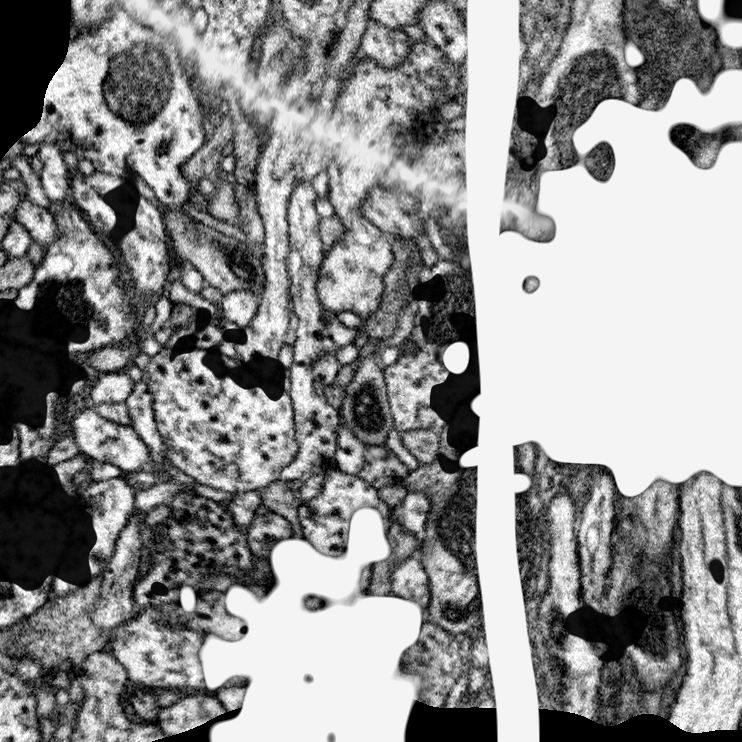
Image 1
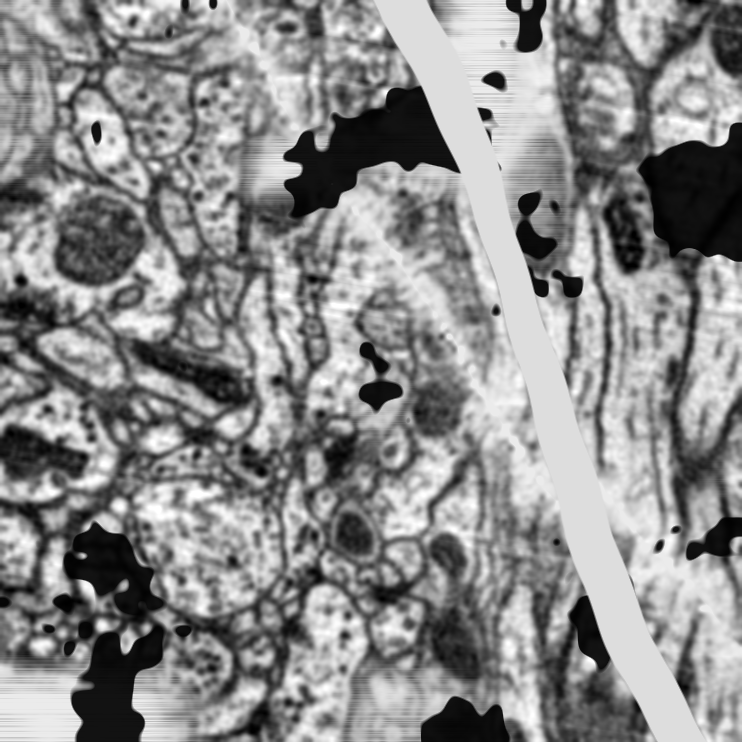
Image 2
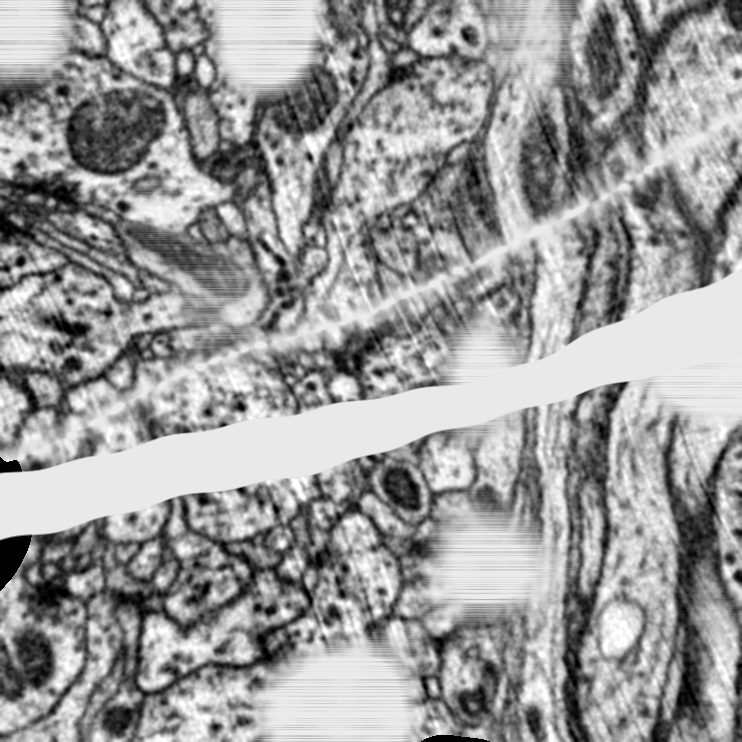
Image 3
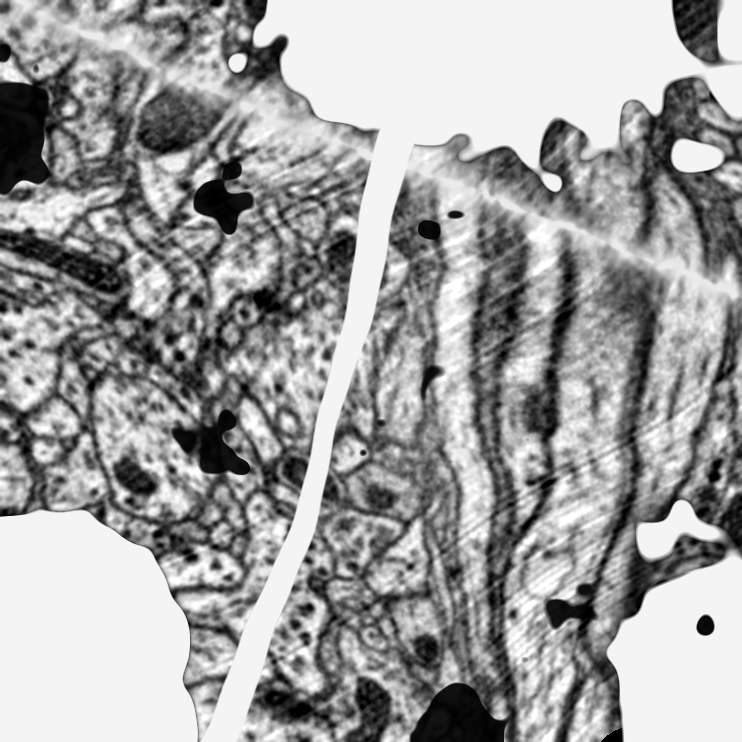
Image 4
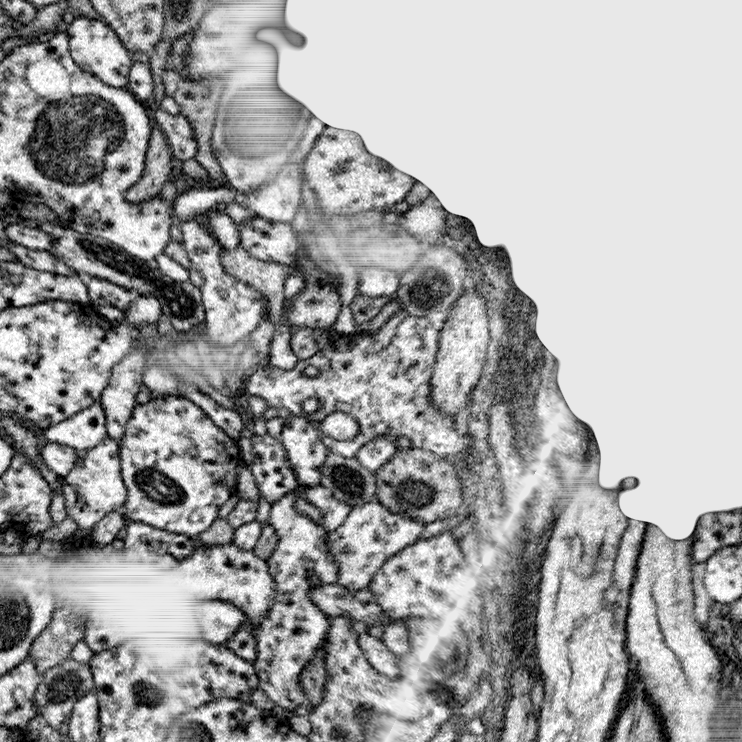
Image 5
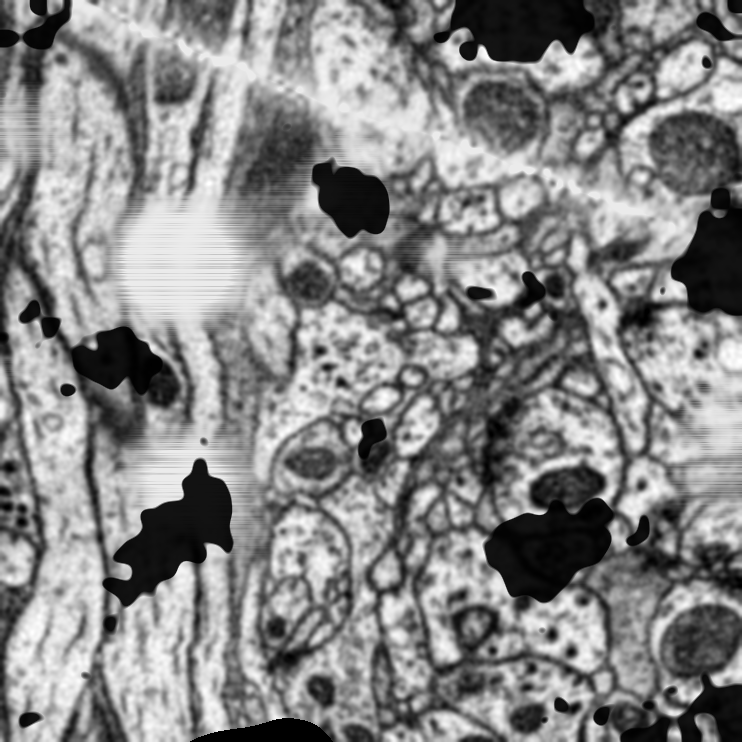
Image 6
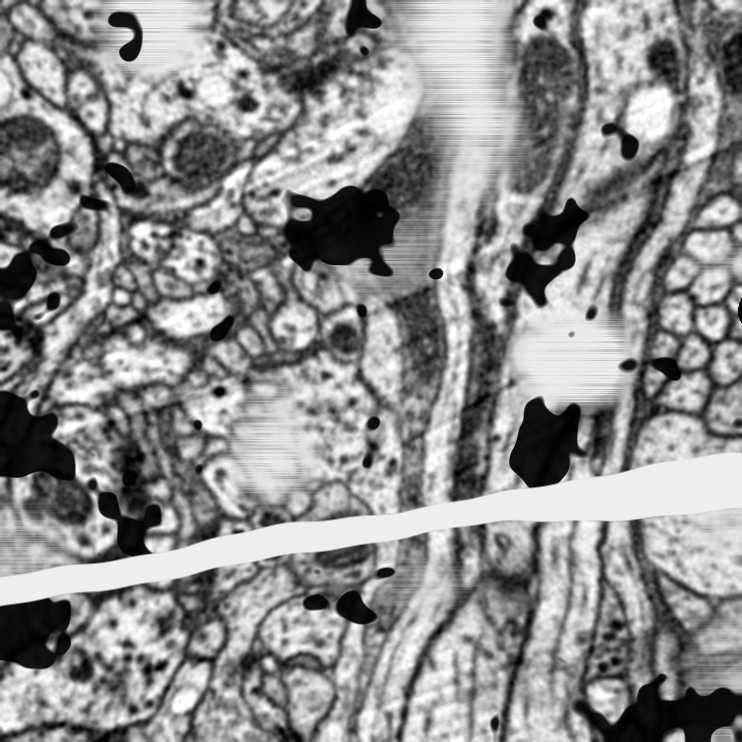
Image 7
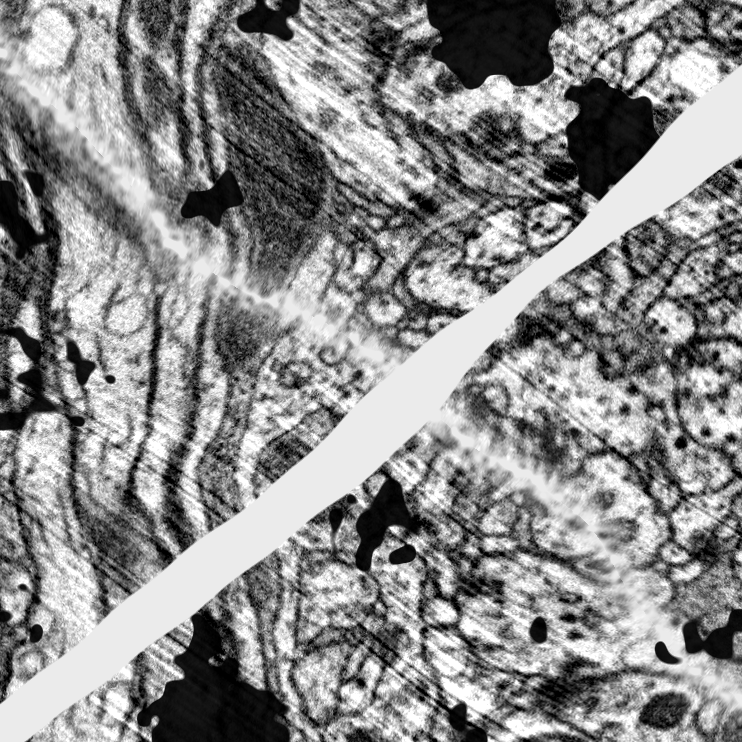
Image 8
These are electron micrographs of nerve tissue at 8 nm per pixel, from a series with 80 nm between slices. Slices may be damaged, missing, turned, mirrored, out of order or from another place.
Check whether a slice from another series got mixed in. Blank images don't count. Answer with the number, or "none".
none

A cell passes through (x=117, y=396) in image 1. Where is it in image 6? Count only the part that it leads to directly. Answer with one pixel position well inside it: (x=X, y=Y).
(x=669, y=441)

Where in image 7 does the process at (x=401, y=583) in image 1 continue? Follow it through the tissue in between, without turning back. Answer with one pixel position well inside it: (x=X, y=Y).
(x=208, y=640)

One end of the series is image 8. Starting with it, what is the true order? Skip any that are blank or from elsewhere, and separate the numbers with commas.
8, 7, 6, 5, 4, 3, 2, 1

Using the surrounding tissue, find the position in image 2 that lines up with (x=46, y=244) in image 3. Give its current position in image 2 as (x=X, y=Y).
(x=33, y=370)

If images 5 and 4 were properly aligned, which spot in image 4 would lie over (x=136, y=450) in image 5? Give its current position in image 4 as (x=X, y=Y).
(x=112, y=440)

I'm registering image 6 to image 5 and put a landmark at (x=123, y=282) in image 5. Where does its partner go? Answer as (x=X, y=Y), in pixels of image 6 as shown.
(x=611, y=273)

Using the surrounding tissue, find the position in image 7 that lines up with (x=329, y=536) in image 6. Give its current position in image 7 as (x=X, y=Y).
(x=290, y=613)

